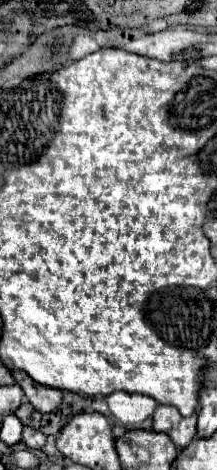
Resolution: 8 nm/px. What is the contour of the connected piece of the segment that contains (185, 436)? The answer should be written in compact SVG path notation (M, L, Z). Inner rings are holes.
M158 406L152 418L154 418L154 430L168 434L172 442L180 448L186 448L196 436L198 412L194 412L190 418L184 418L172 406Z

